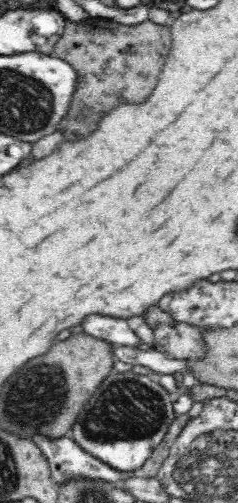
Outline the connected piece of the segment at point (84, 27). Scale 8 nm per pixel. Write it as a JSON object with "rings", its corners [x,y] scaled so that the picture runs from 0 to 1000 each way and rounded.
{"rings":[[[391,34],[391,40],[382,40],[382,36],[374,36],[374,40],[357,38],[357,44],[332,42],[324,48],[319,44],[277,40],[269,44],[265,68],[235,83],[218,103],[227,113],[248,113],[252,117],[277,119],[324,141],[324,175],[315,175],[315,183],[307,183],[307,195],[298,195],[298,213],[290,215],[290,223],[282,223],[282,231],[265,235],[256,250],[248,250],[248,254],[265,254],[265,258],[273,258],[273,274],[290,274],[290,278],[324,278],[324,274],[340,274],[340,270],[366,270],[366,266],[382,266],[382,262],[399,258],[408,243],[433,235],[433,227],[441,227],[450,219],[466,219],[475,211],[508,211],[504,207],[534,205],[534,199],[550,199],[559,205],[597,205],[601,199],[618,199],[618,191],[643,183],[643,175],[651,175],[651,167],[660,167],[660,151],[668,151],[668,143],[676,143],[676,135],[697,121],[697,111],[710,107],[718,93],[723,76],[714,52],[647,46],[630,38],[571,50],[500,48],[496,44],[483,44],[466,38],[437,38],[424,34]]]}

